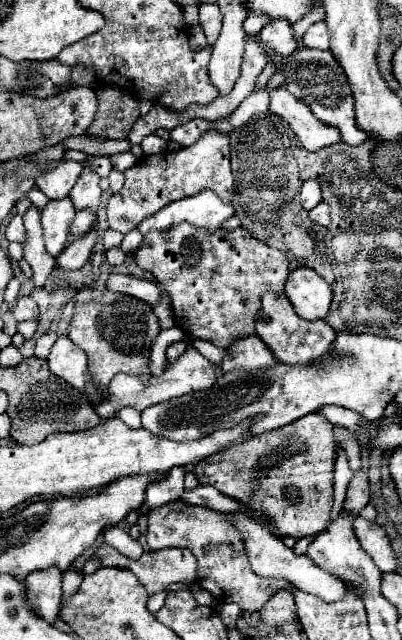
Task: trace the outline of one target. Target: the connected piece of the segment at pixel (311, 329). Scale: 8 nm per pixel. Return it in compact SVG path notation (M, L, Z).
M263 294L261 298L261 310L255 320L255 332L257 336L269 346L269 350L279 358L279 362L287 364L299 364L299 362L315 362L315 358L323 358L327 350L331 350L331 342L335 340L335 330L325 320L305 320L295 314L295 308L287 300L285 294L275 296Z

